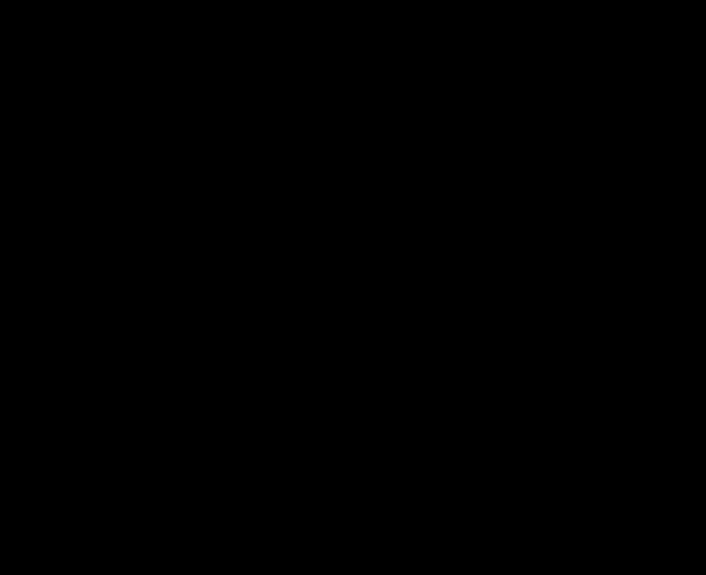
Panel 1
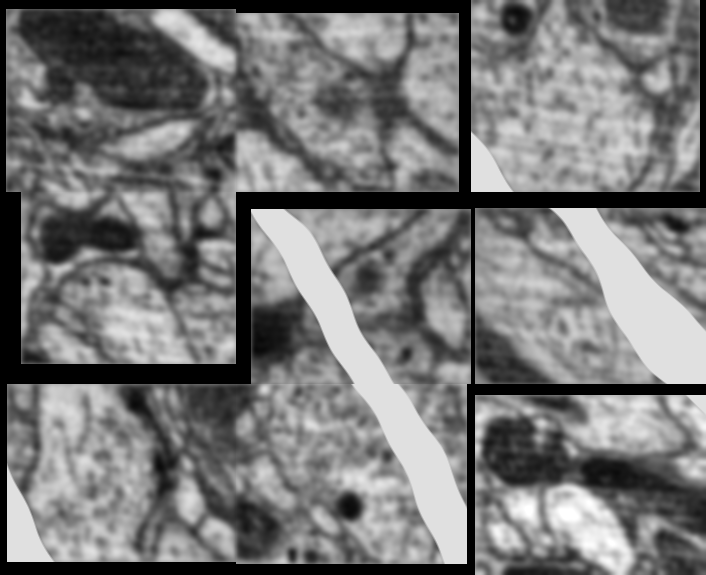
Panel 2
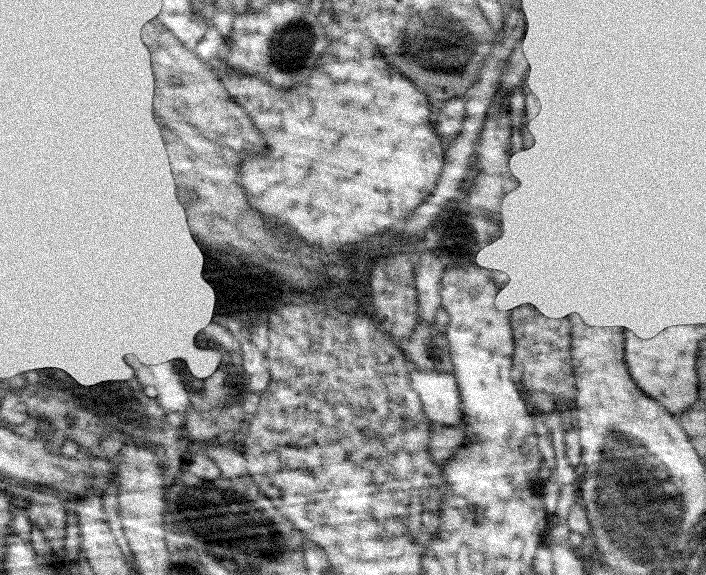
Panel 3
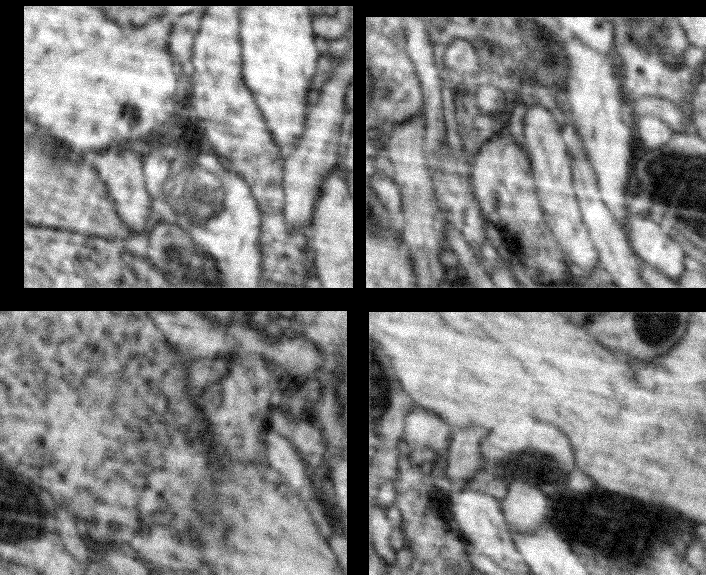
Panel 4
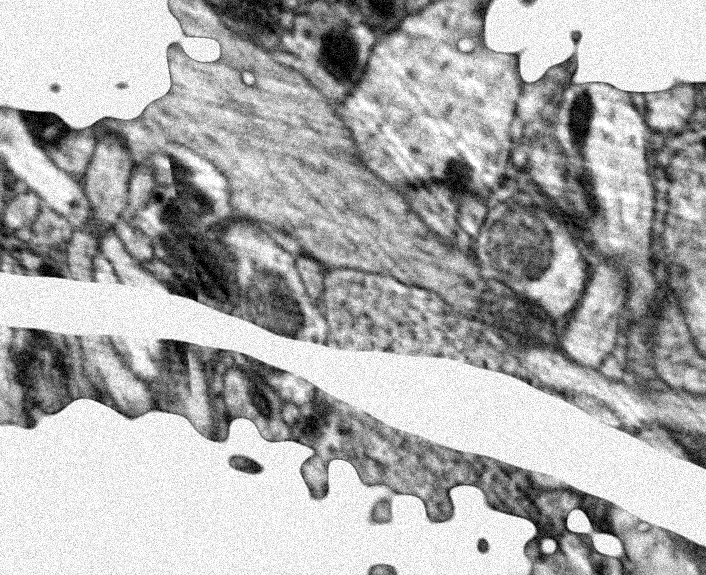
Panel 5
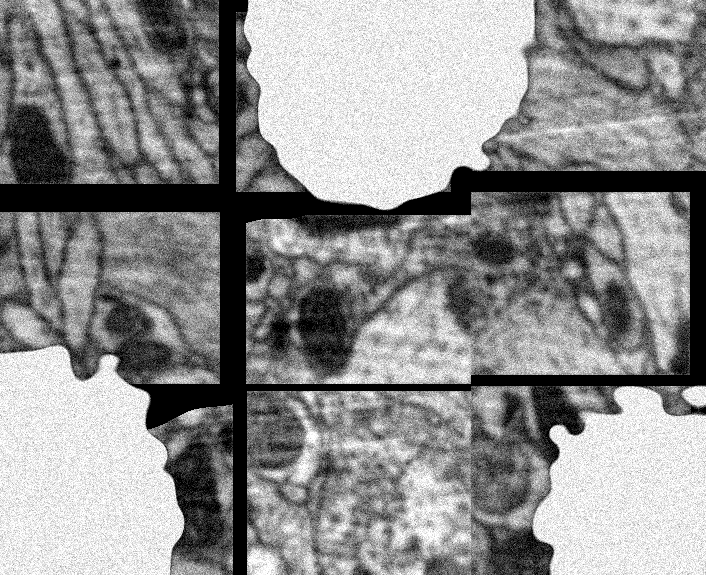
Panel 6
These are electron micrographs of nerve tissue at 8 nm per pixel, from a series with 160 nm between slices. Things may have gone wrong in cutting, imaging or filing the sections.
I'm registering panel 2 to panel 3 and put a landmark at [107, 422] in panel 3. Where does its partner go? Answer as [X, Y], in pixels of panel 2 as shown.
[134, 90]

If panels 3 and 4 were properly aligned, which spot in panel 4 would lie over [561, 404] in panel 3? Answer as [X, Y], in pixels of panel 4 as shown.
[281, 326]

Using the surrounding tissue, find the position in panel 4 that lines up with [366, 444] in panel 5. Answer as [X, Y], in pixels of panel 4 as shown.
[47, 358]

